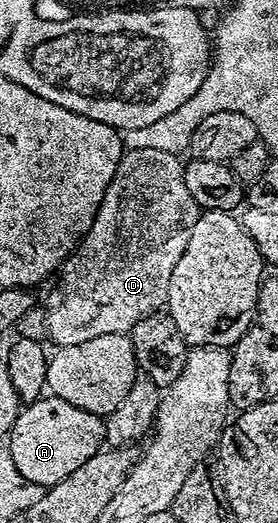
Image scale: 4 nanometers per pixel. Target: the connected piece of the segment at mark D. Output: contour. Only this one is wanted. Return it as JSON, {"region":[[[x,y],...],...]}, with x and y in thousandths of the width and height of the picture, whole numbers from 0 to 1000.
{"region":[[[558,281],[439,291],[428,319],[356,388],[327,434],[281,459],[273,476],[219,501],[187,539],[191,554],[155,576],[173,650],[216,663],[313,656],[313,648],[356,641],[460,639],[500,610],[568,597],[608,574],[615,518],[629,518],[629,503],[644,503],[644,488],[658,488],[687,459],[687,440],[727,403],[701,380],[687,380],[687,365],[673,365],[665,319],[640,294],[558,289]]]}

